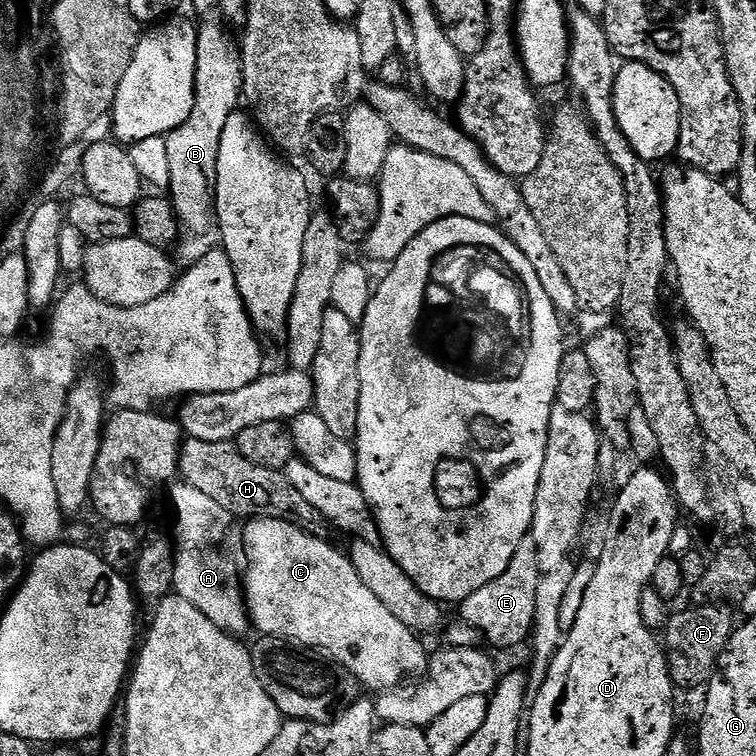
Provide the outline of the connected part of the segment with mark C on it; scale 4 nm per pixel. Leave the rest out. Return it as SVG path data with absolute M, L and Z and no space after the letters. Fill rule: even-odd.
M258 516L249 519L245 524L248 525L244 528L244 556L248 559L248 569L246 567L243 569L242 579L245 599L248 601L248 619L251 627L255 631L257 628L257 633L260 636L277 636L280 640L295 642L306 648L318 648L321 652L327 652L333 660L346 666L346 670L350 670L350 674L354 674L365 689L373 688L373 693L376 694L403 685L405 683L404 676L417 675L416 677L419 677L427 669L430 656L427 651L424 653L424 648L420 645L421 637L412 629L402 626L402 622L398 622L398 618L394 618L394 614L390 614L390 610L386 610L386 606L382 606L380 599L374 595L374 590L370 590L370 586L366 586L366 582L362 582L362 578L356 567L352 565L351 559L345 553L343 556L334 545L327 544L329 541L325 537L311 536L303 528L291 524L289 520L279 520L273 516Z

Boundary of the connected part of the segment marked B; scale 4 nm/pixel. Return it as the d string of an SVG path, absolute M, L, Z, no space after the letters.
M208 20L198 28L198 66L194 74L194 104L193 109L190 110L190 116L186 118L186 122L182 122L182 126L178 126L174 131L167 133L166 136L166 158L170 158L170 180L166 189L167 195L172 201L172 208L176 212L176 221L180 224L180 239L174 245L174 260L181 269L187 270L192 268L202 258L212 255L214 249L217 247L220 239L220 225L216 219L216 185L218 183L218 173L220 170L220 147L222 146L222 138L226 126L231 124L234 119L236 107L241 107L242 104L242 89L244 87L244 67L240 64L240 54L237 45L232 45L232 36L219 24L216 20Z

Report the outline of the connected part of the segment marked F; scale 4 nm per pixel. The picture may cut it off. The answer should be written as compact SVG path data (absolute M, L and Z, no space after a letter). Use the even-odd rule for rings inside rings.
M701 604L699 606L688 606L685 612L673 611L669 615L666 655L668 673L677 689L703 689L712 679L712 675L716 673L720 656L726 650L734 631L732 612L733 609L726 604Z

